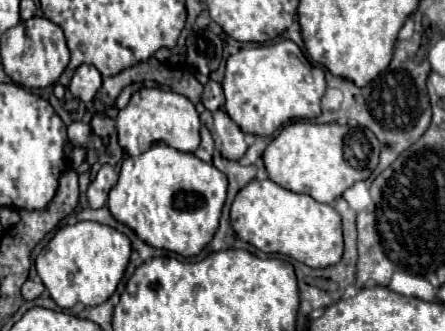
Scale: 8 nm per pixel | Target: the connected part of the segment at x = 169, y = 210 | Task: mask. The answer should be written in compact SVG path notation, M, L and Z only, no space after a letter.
M155 143L145 153L127 157L121 163L119 179L109 191L107 207L117 221L131 227L147 245L193 257L213 239L225 195L227 177L217 167L193 153Z

